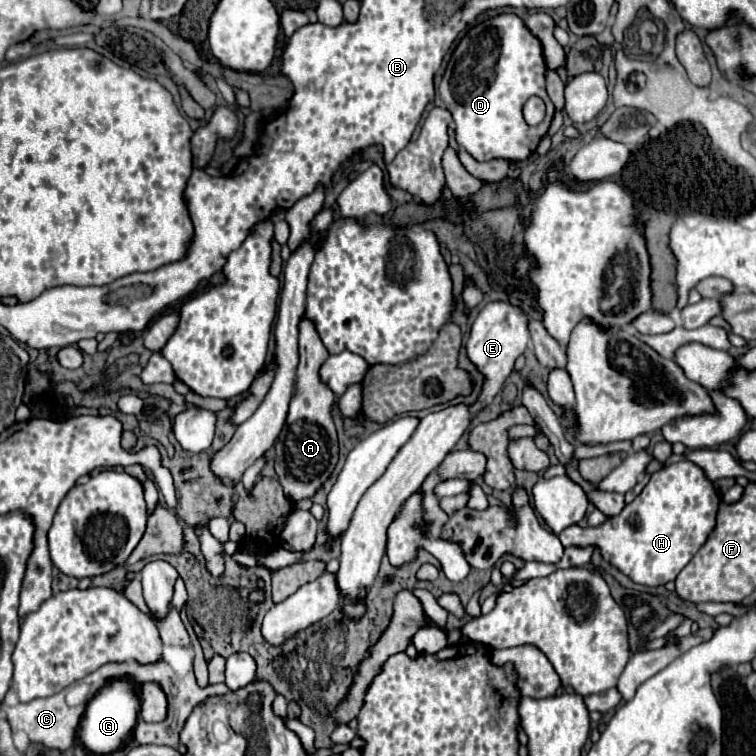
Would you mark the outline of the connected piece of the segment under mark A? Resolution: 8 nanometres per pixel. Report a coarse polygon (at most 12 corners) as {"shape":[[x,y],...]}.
{"shape":[[315,324],[299,328],[297,388],[275,442],[275,472],[291,502],[333,474],[335,394]]}

